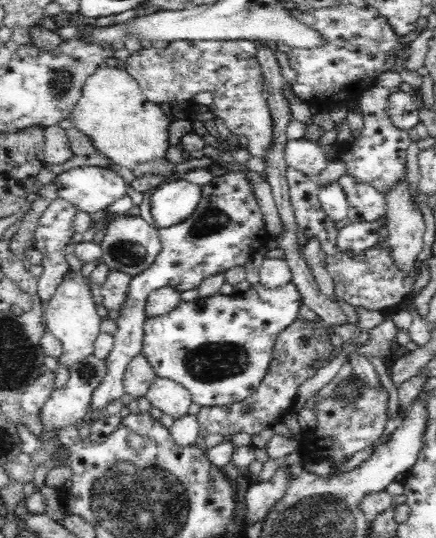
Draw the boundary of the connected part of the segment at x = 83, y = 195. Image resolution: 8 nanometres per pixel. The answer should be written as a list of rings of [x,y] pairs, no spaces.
[[[82,166],[66,170],[56,177],[58,197],[70,202],[78,211],[94,214],[110,207],[127,194],[127,183],[122,176],[108,167]]]

